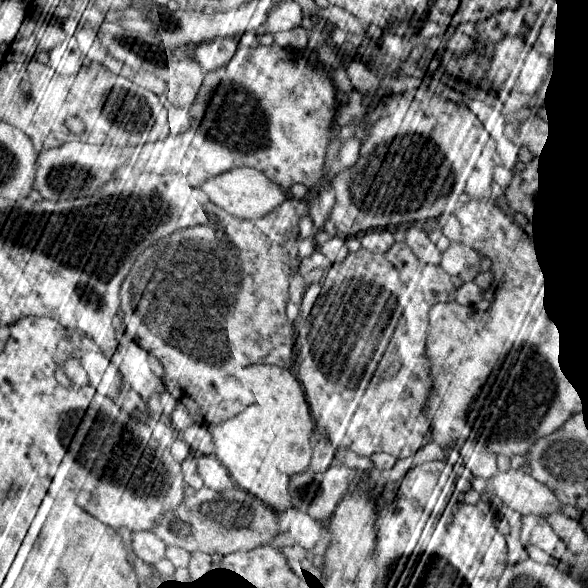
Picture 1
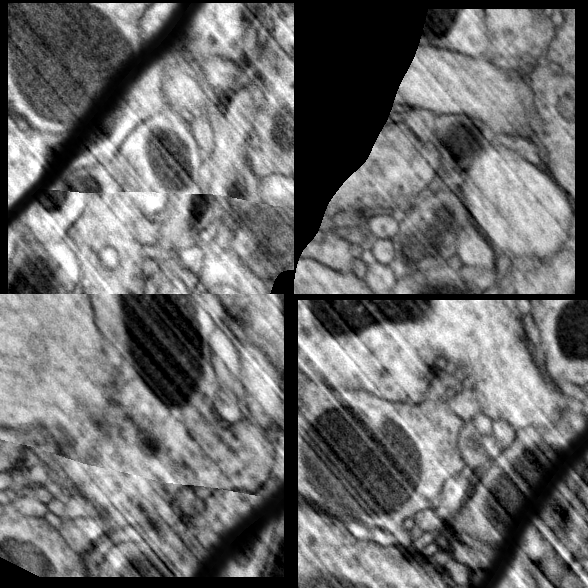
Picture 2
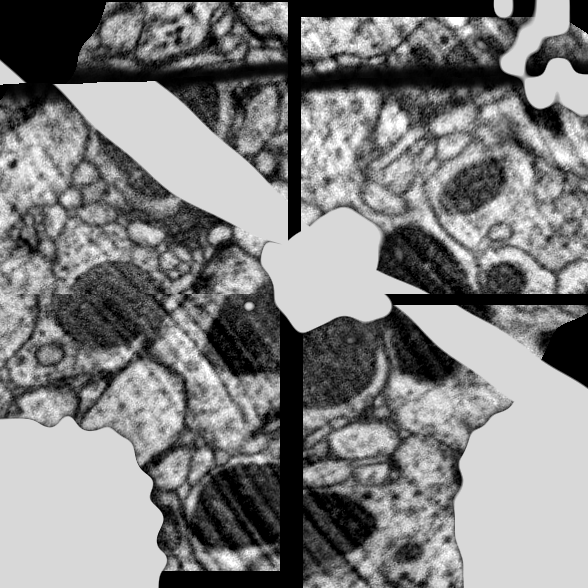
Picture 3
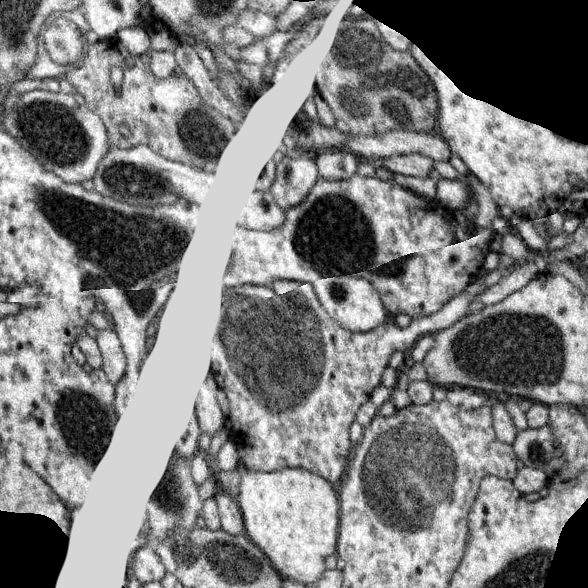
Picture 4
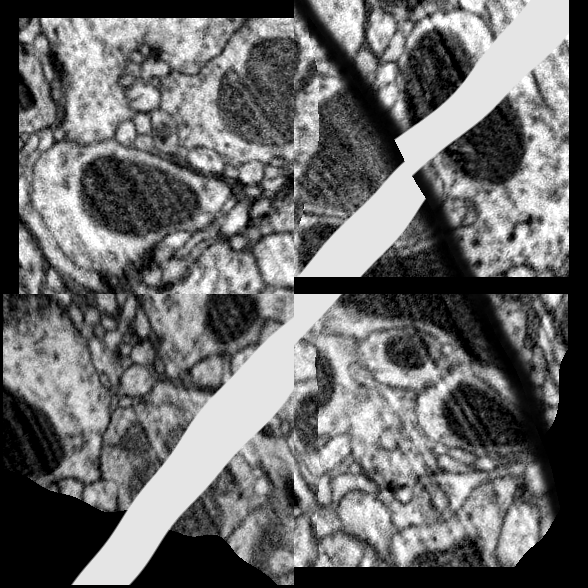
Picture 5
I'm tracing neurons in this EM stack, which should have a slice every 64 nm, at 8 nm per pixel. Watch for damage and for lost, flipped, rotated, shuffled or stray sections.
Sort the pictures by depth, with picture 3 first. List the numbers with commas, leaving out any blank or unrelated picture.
3, 2, 5, 1, 4

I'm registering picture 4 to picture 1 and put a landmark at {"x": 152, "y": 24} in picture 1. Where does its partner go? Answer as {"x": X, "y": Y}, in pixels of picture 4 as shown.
{"x": 260, "y": 68}

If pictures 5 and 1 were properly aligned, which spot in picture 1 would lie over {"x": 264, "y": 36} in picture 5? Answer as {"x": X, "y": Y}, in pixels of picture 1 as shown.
{"x": 400, "y": 377}

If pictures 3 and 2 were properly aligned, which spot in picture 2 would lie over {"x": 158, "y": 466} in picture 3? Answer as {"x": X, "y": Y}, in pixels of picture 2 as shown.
{"x": 474, "y": 231}

